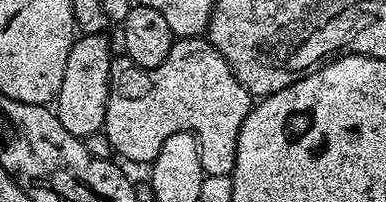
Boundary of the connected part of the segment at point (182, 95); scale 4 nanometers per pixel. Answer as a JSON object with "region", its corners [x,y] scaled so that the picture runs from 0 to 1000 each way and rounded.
{"region":[[[464,183],[446,223],[438,282],[427,282],[427,302],[404,332],[355,332],[342,292],[326,282],[301,287],[290,307],[288,436],[264,649],[282,678],[290,752],[301,772],[311,767],[311,792],[332,787],[339,807],[370,817],[402,792],[407,757],[417,757],[417,718],[427,718],[430,688],[448,678],[448,658],[484,649],[516,708],[528,871],[588,876],[609,827],[614,678],[653,525],[655,475],[635,441],[635,421],[624,421],[624,401],[614,401],[583,282],[562,262],[552,218],[526,183]]]}

